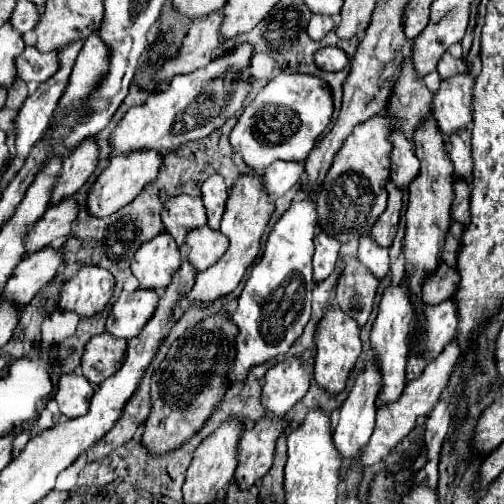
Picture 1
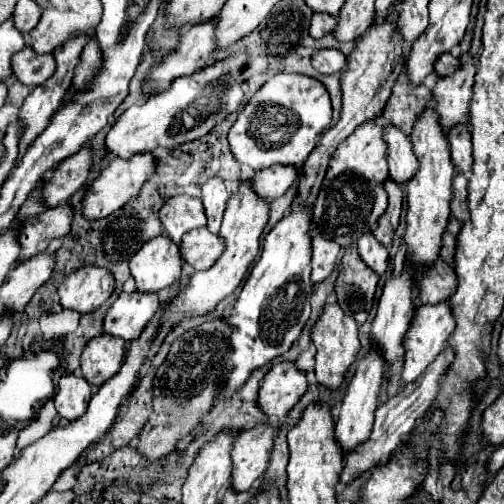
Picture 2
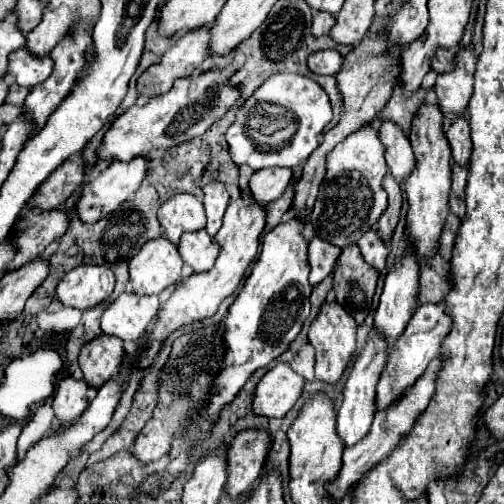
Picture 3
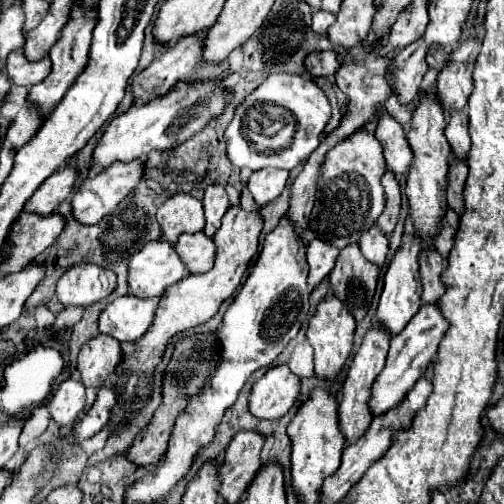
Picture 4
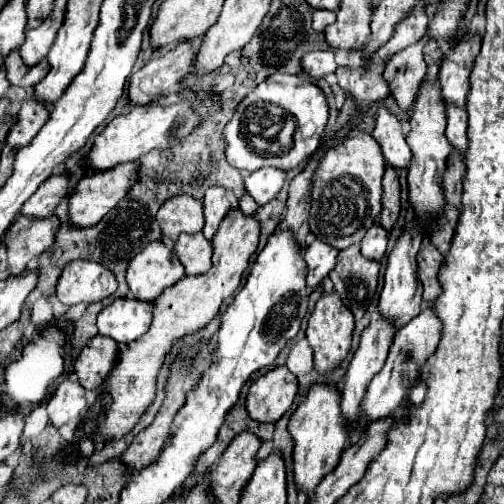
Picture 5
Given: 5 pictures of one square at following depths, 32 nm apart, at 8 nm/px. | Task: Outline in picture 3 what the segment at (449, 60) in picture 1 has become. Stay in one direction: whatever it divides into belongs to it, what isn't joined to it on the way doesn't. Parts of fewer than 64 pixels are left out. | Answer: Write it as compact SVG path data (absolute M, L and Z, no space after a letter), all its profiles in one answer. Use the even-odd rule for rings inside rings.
M440 50L432 60L430 60L430 66L436 70L436 72L446 72L454 66L454 60L452 60L452 52L448 50Z

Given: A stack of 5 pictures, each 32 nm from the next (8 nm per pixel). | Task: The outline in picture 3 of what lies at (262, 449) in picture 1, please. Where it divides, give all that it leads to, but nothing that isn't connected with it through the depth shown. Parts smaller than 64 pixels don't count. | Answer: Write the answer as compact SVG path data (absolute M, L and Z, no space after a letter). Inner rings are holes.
M244 430L234 436L228 446L228 484L224 492L236 500L246 494L266 464L266 448L270 434L266 430Z

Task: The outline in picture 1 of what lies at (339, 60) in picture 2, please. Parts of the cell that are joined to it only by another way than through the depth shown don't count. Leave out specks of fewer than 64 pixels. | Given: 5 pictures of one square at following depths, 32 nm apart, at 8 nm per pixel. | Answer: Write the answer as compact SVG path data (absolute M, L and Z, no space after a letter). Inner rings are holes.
M326 46L326 48L320 48L316 54L314 54L314 64L324 70L324 72L340 72L348 66L348 56L336 48L336 46Z

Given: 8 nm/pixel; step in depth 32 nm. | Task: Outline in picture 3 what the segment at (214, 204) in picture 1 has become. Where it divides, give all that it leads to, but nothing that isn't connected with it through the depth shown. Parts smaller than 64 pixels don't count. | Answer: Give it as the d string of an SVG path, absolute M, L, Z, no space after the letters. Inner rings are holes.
M210 182L206 188L204 188L204 198L202 198L202 204L206 208L206 218L208 218L208 224L206 224L206 232L210 236L214 236L220 226L222 226L222 216L226 212L226 206L228 206L230 198L228 198L228 192L224 188L224 184L220 182Z

